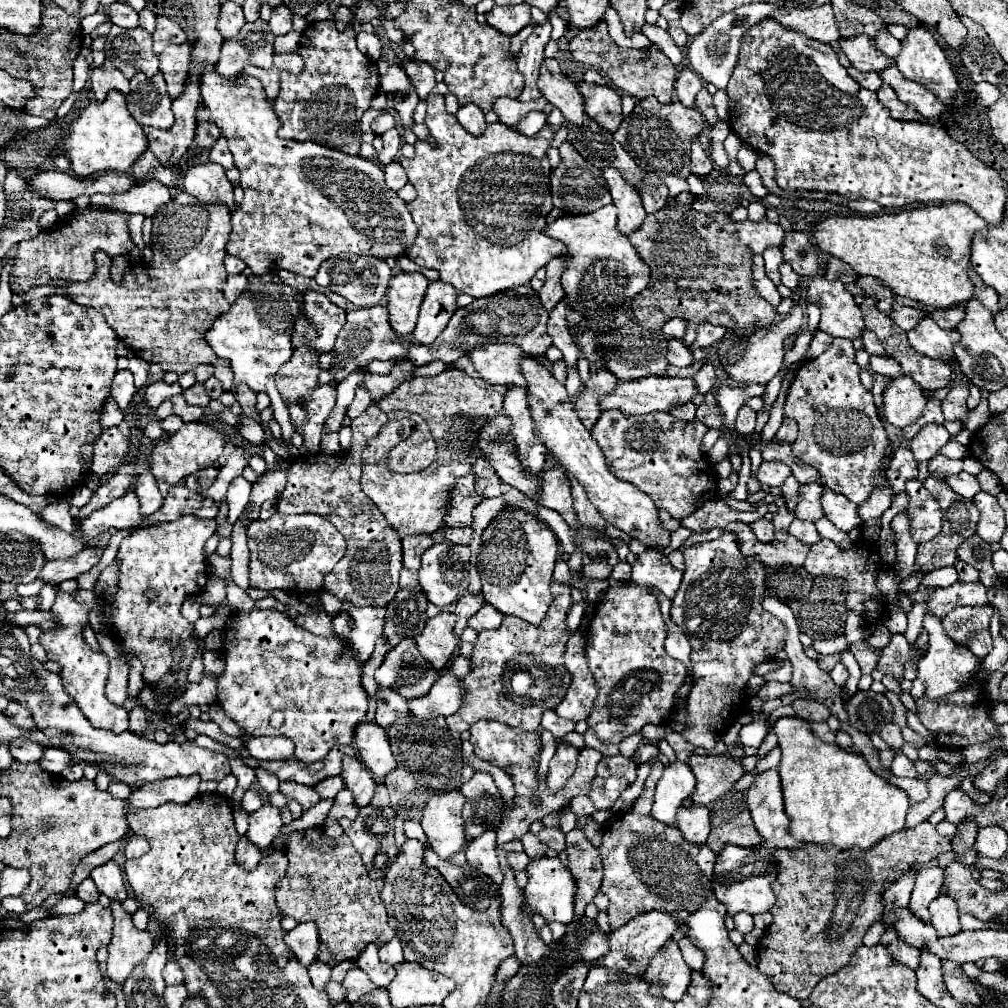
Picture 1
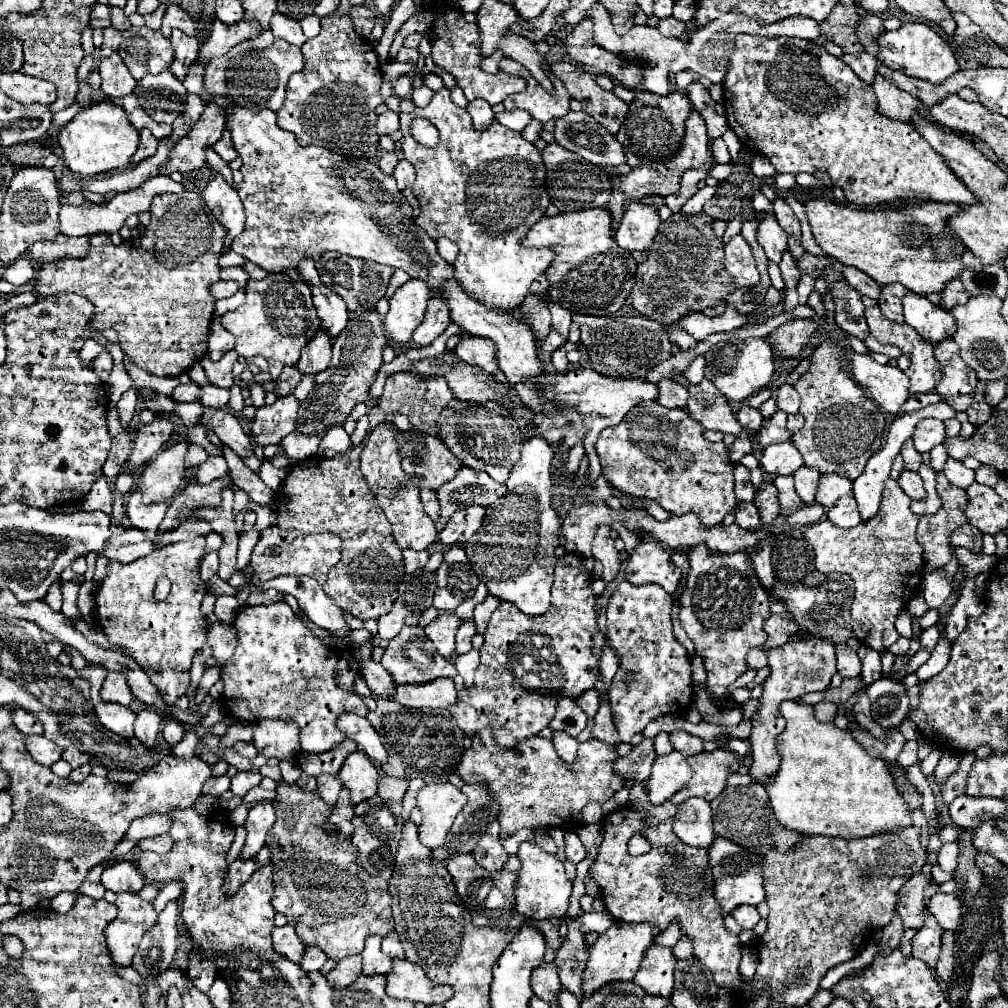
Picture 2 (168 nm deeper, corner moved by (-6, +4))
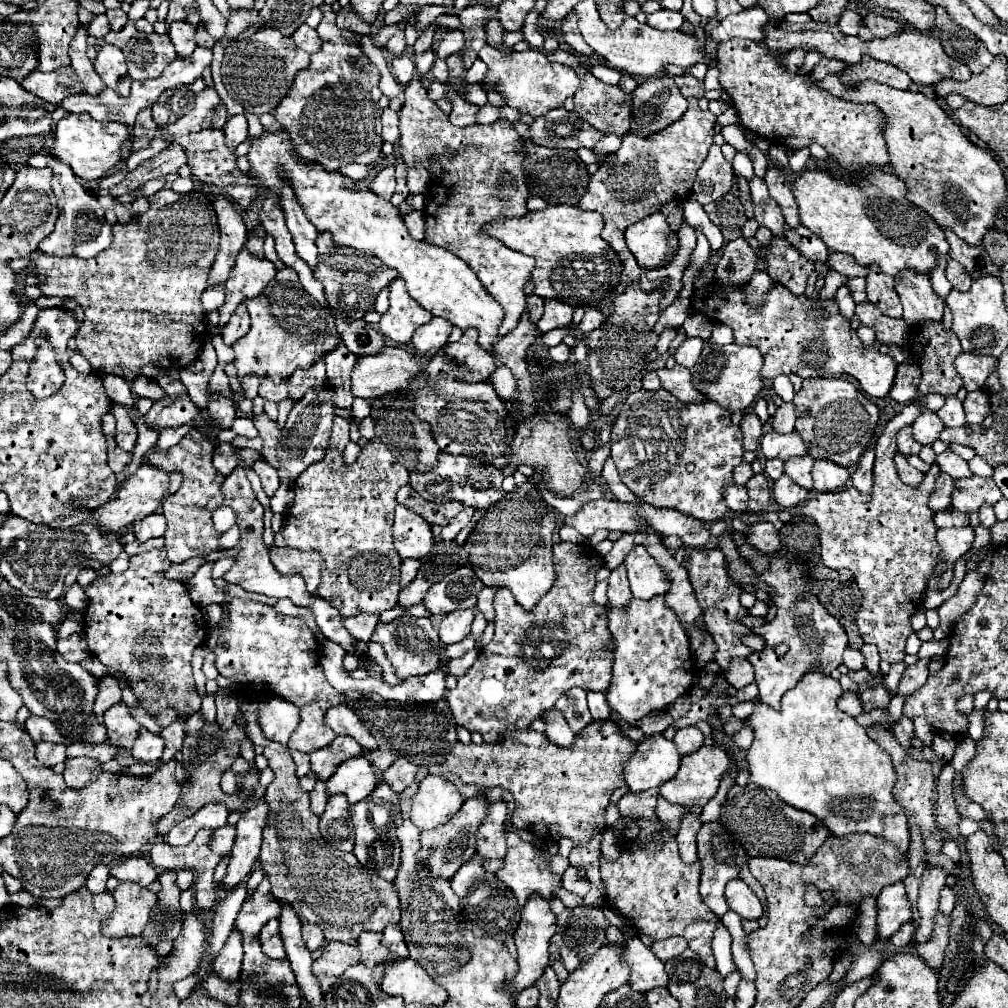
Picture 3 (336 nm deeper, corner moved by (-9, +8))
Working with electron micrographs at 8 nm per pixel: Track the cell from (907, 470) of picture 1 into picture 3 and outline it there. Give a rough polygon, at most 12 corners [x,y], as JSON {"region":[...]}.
{"region":[[910,425],[898,431],[898,451],[918,455],[922,445]]}

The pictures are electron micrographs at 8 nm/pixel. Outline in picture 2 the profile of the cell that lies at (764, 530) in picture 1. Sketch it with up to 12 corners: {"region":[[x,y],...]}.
{"region":[[741,503],[735,521],[743,529],[761,525],[759,509]]}

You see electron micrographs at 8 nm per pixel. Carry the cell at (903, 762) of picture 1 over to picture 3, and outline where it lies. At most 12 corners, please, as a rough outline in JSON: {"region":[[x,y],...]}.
{"region":[[900,717],[892,733],[908,749],[914,737],[910,717]]}

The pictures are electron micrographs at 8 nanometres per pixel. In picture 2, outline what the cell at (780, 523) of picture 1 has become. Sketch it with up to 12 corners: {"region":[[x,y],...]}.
{"region":[[763,483],[755,505],[765,525],[781,515],[777,489]]}

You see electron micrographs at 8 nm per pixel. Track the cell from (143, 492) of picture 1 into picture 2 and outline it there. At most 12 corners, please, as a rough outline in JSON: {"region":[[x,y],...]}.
{"region":[[131,491],[127,515],[133,527],[153,535],[169,503],[143,503],[143,491]]}

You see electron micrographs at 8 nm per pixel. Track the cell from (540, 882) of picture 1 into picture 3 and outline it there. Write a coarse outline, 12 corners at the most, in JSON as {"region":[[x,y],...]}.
{"region":[[506,831],[496,877],[524,907],[532,893],[552,899],[562,885],[540,849]]}

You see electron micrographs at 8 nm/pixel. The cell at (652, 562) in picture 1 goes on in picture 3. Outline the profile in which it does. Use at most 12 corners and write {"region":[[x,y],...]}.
{"region":[[638,545],[624,561],[636,599],[664,595],[666,573]]}

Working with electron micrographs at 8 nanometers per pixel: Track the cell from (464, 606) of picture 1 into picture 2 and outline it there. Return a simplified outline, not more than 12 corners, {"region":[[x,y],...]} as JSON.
{"region":[[463,619],[457,631],[457,651],[467,653],[475,635],[473,621]]}

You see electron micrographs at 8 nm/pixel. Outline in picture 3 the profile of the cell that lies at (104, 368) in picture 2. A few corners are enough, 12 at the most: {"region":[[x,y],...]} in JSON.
{"region":[[72,353],[68,361],[80,373],[92,373],[80,353]]}

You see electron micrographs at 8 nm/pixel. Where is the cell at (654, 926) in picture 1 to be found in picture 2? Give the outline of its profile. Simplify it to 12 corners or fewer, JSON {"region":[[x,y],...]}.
{"region":[[613,923],[589,947],[585,997],[633,981],[653,941],[647,923]]}

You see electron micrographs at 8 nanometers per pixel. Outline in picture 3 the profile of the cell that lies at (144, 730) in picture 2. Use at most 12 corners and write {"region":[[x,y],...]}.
{"region":[[142,729],[132,757],[144,763],[160,761],[162,737]]}

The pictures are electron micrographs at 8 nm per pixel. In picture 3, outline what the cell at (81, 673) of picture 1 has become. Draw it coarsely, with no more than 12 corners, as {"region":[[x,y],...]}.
{"region":[[124,703],[106,711],[108,741],[132,749],[140,723]]}

